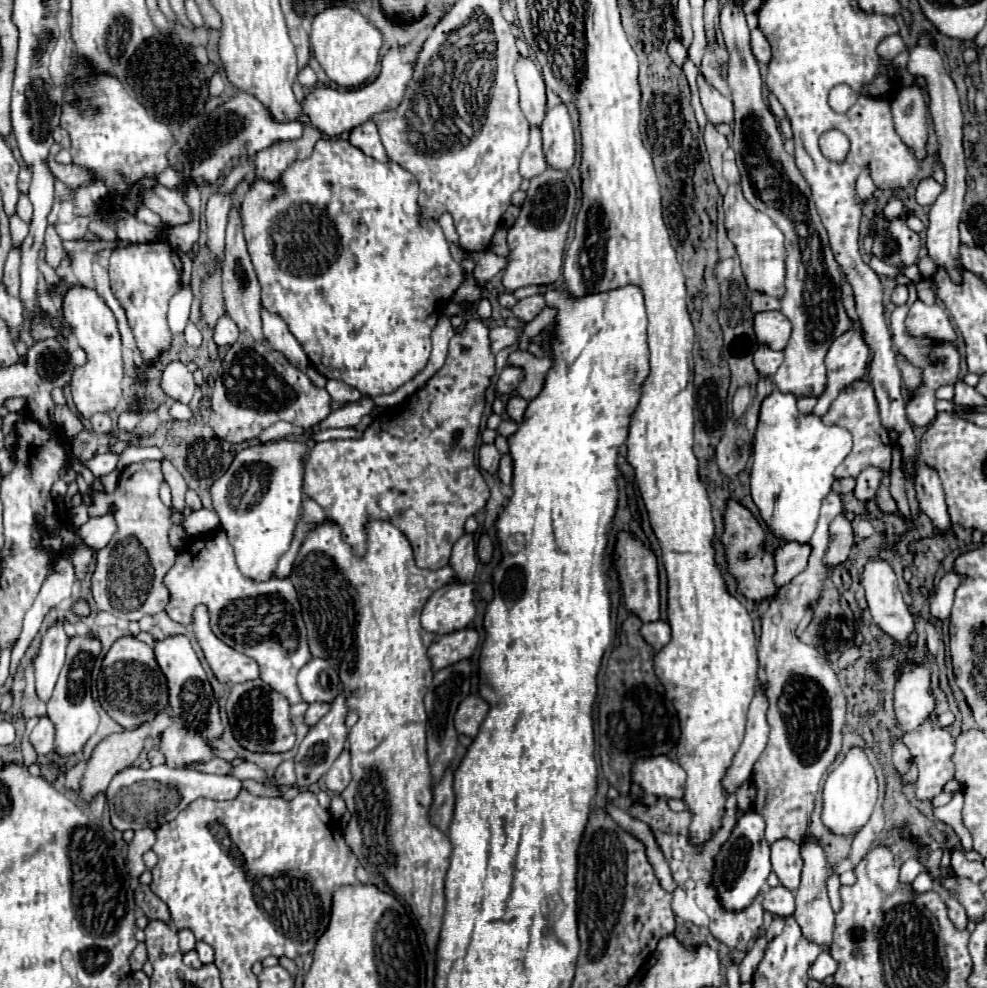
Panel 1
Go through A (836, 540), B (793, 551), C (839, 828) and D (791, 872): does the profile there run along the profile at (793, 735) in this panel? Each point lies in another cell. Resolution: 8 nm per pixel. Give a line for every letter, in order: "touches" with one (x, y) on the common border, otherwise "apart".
A: touches (828, 542)
B: touches (803, 570)
C: touches (824, 777)
D: touches (786, 838)

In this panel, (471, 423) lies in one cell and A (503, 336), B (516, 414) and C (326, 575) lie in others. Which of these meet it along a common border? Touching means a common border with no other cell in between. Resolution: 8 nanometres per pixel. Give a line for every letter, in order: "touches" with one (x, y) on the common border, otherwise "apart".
A: touches (489, 341)
B: apart
C: touches (365, 541)

